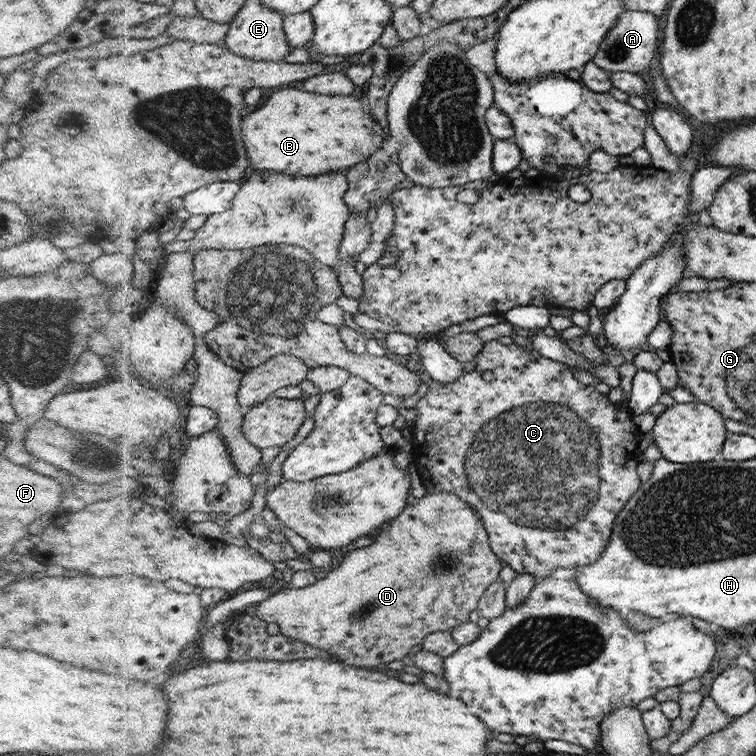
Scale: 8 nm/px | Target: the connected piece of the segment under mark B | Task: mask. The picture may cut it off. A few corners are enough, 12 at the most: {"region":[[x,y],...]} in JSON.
{"region":[[272,94],[246,116],[252,169],[320,176],[382,144],[360,98]]}

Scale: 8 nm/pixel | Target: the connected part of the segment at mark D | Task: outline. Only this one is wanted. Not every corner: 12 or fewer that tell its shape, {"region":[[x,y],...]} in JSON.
{"region":[[426,493],[255,613],[350,665],[468,621],[504,562]]}

